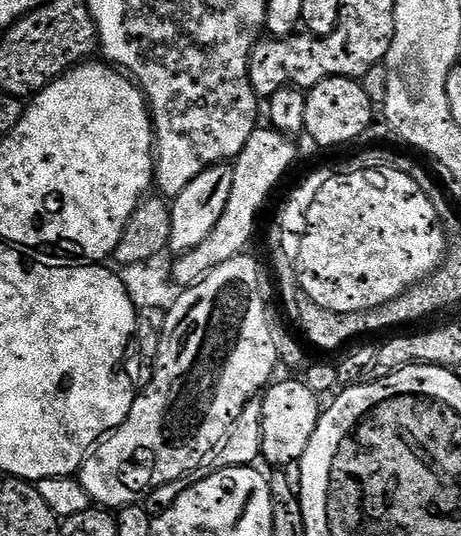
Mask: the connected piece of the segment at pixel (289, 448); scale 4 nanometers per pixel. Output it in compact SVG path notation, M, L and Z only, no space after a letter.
M284 379L273 382L263 392L262 398L262 449L263 462L277 463L277 468L284 469L287 463L295 464L306 453L310 437L322 414L322 403L319 403L317 392L308 388L307 382L296 379Z

